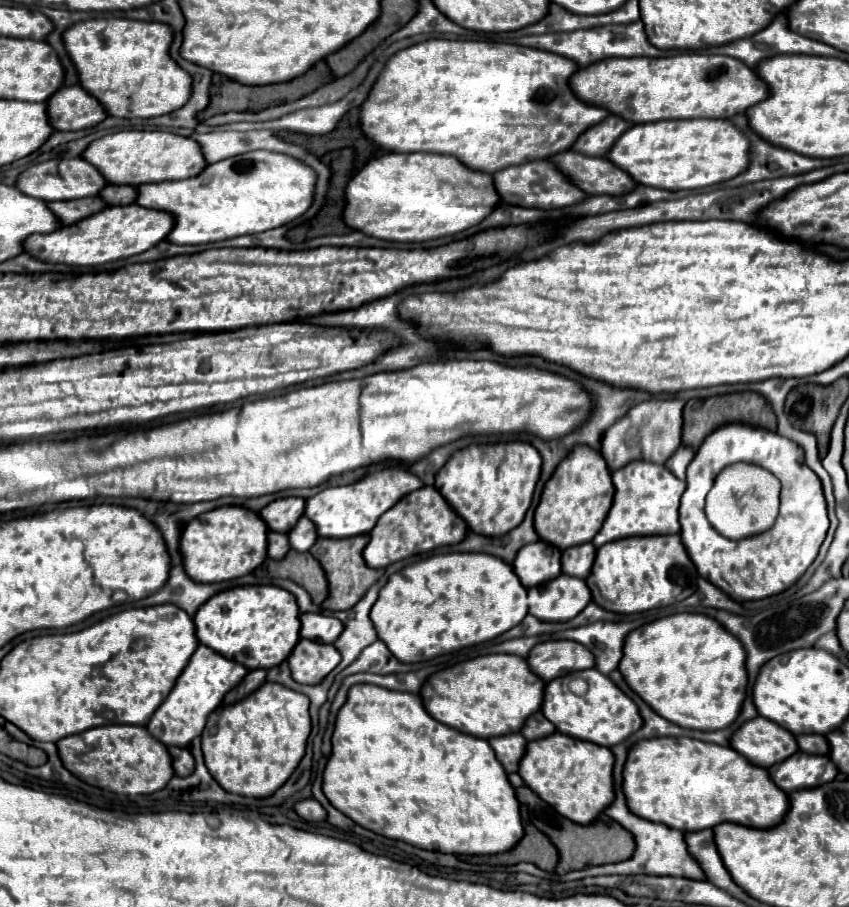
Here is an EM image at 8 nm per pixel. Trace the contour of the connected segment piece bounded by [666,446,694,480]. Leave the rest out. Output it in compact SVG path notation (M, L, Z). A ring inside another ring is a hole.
M680 446L678 452L666 462L666 468L670 468L670 472L678 476L678 480L686 480L686 468L692 458L694 458L694 450L688 446Z

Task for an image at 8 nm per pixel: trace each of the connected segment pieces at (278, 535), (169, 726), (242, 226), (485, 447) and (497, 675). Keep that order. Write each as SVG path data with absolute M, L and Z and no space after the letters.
M268 532L268 558L280 560L290 550L288 536L282 532Z
M200 644L198 650L194 652L194 656L190 658L188 666L176 680L176 686L172 688L168 698L154 712L150 724L146 726L148 732L156 740L162 740L164 746L188 746L196 736L202 734L210 712L220 706L224 694L228 690L232 690L234 686L238 686L248 672L250 670L244 668L242 664L228 660L228 658L220 656L218 652L214 652L212 648Z
M252 150L240 156L232 156L220 160L216 164L208 164L206 170L194 178L178 180L178 182L160 182L160 184L142 184L138 186L138 204L154 210L166 210L174 214L176 226L170 232L168 240L176 244L208 244L220 242L244 234L260 234L278 226L284 226L298 216L302 216L314 202L316 192L316 172L304 162L270 150Z
M528 442L472 444L458 450L436 474L434 488L446 498L452 510L462 516L468 528L482 536L502 536L514 530L530 508L542 458Z
M490 654L436 672L424 682L420 696L428 714L438 722L488 740L520 732L524 720L540 710L544 702L544 686L546 682L530 670L524 658L514 654Z

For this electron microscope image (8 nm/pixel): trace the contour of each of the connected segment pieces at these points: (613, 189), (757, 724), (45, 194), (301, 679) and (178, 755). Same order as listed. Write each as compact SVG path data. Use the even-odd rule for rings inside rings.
M574 150L560 152L552 158L552 162L578 184L586 194L608 194L622 196L636 188L636 182L630 174L622 172L616 164L610 164L606 158L584 156Z
M762 716L746 722L732 736L732 748L746 756L752 764L764 768L770 768L800 750L790 730Z
M70 158L70 160L48 160L42 164L36 164L28 168L26 172L20 174L16 188L32 198L40 198L44 202L54 202L54 200L78 200L86 196L96 196L108 182L104 176L94 168L90 162L84 158Z
M300 640L292 650L288 664L292 678L298 684L318 684L340 662L340 654L330 644L318 644L314 640Z
M168 748L176 776L190 776L194 772L194 758L188 748Z

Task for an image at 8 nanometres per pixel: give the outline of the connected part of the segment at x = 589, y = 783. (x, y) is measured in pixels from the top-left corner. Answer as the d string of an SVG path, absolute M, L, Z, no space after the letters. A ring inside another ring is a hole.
M554 732L552 736L530 742L530 752L522 760L518 774L526 786L576 824L594 822L606 806L614 802L614 754L610 748Z

